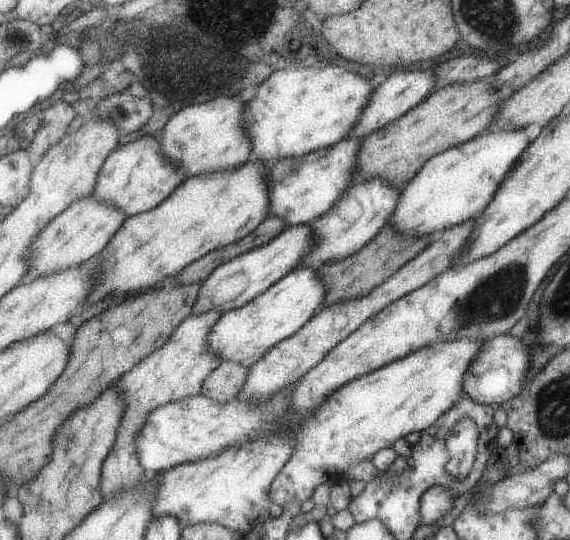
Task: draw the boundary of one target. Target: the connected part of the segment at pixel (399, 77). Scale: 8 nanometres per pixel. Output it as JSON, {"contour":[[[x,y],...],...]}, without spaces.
{"contour":[[[390,71],[388,78],[374,89],[370,103],[362,119],[350,132],[350,137],[368,137],[375,130],[384,128],[387,124],[397,120],[403,113],[411,111],[417,103],[427,99],[433,90],[437,88],[436,80],[429,71]]]}

